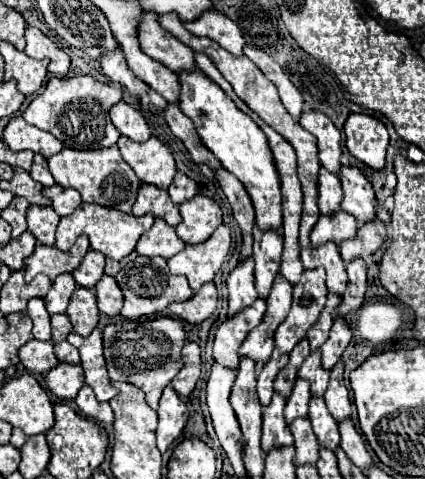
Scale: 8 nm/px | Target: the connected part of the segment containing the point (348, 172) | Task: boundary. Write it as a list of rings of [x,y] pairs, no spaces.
[[[342,165],[338,177],[342,183],[342,191],[344,191],[340,207],[346,213],[354,215],[358,223],[372,221],[376,217],[376,209],[374,209],[376,197],[374,197],[372,185],[362,175],[362,171],[352,165]]]

